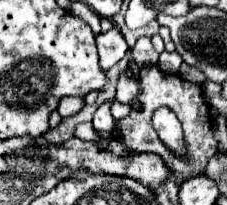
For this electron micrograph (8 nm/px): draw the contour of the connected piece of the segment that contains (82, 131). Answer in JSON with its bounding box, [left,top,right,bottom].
[74,122,98,142]

